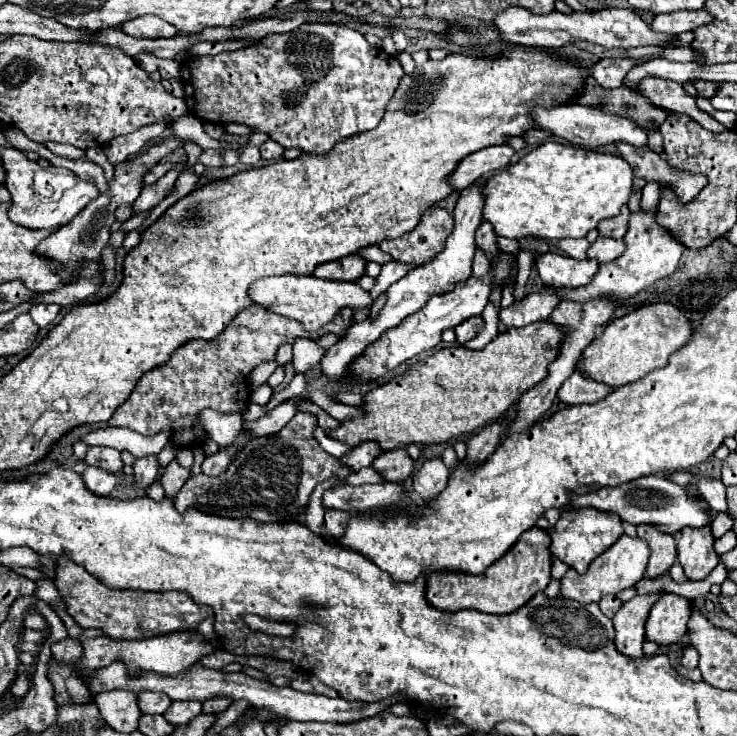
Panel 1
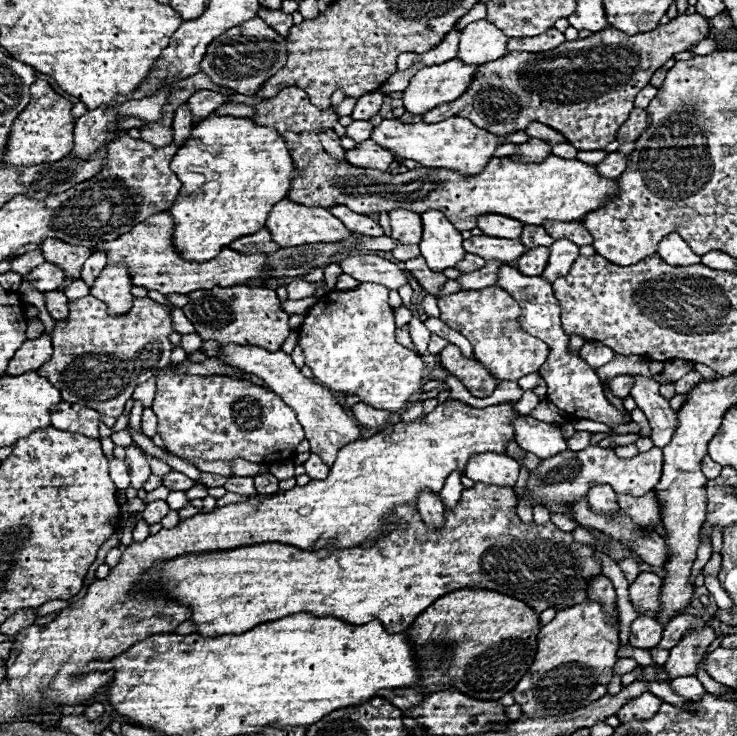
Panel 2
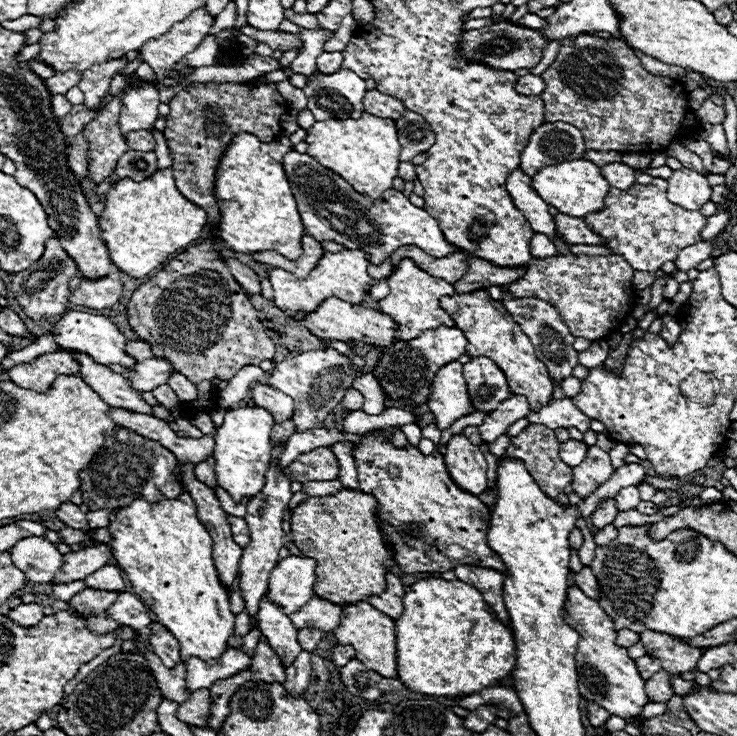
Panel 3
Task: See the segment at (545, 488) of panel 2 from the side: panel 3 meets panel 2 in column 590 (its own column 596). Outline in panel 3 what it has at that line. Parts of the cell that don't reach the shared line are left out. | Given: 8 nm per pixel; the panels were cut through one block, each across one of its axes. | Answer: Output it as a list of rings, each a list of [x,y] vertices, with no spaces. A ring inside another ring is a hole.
[[[590,446],[584,464],[580,464],[580,468],[574,468],[572,490],[580,498],[584,498],[590,492],[594,492],[604,480],[608,480],[608,476],[612,476],[612,470],[614,468],[610,464],[608,452],[604,452],[598,446]]]

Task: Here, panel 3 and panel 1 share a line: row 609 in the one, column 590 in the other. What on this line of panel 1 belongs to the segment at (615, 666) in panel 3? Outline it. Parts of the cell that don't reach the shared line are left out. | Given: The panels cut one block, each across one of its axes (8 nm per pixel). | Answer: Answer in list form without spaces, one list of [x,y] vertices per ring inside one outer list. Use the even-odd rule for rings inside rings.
[[[622,534],[620,540],[610,546],[610,550],[606,550],[602,556],[598,556],[590,564],[586,574],[578,574],[574,568],[568,568],[568,572],[562,578],[560,594],[566,598],[572,598],[576,602],[582,602],[582,604],[598,602],[606,594],[618,594],[620,590],[632,588],[638,580],[644,578],[648,558],[650,558],[650,548],[642,538],[638,538],[638,536],[632,538],[632,536]]]

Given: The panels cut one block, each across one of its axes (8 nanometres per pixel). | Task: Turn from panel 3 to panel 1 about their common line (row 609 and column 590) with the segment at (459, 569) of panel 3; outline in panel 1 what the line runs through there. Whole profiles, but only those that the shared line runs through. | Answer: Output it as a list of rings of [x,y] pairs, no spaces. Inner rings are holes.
[[[642,476],[638,480],[620,484],[618,488],[598,488],[594,492],[586,492],[586,494],[574,494],[574,504],[570,506],[592,506],[596,510],[604,510],[604,512],[614,512],[618,514],[622,520],[636,524],[648,522],[648,524],[656,524],[662,532],[668,534],[676,534],[678,530],[682,530],[684,526],[706,526],[710,522],[708,514],[706,514],[706,504],[702,502],[694,502],[688,500],[686,490],[666,478],[660,476]]]

